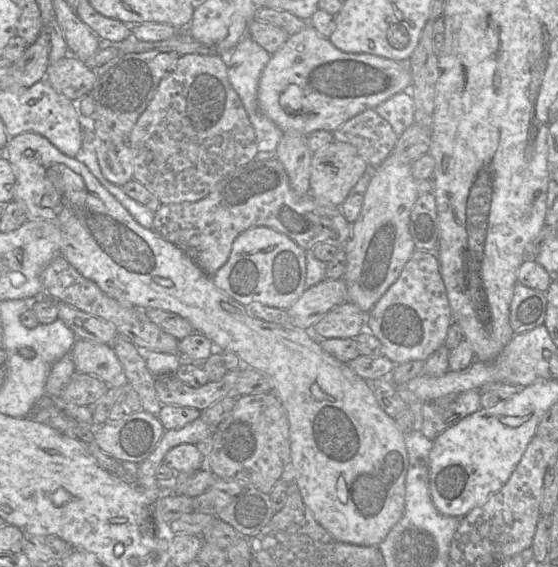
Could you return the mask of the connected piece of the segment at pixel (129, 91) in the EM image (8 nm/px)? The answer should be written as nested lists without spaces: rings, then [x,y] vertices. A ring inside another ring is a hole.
[[[159,51],[120,54],[102,66],[92,69],[96,82],[89,93],[95,106],[91,119],[105,122],[124,141],[128,141],[134,125],[154,97],[160,81],[180,56],[177,52]]]

